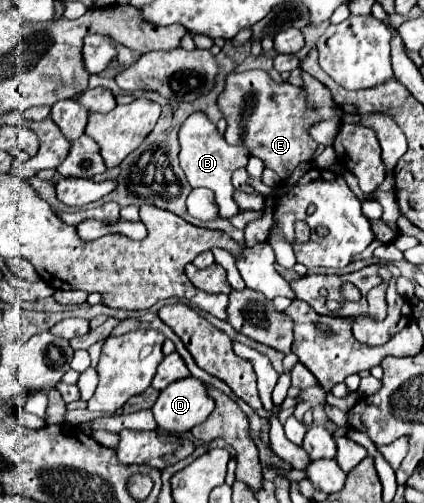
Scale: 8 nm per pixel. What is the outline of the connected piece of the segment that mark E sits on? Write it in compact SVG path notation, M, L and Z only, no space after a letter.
M261 69L245 71L245 73L233 71L225 77L225 87L217 97L217 105L223 111L223 117L227 121L225 141L229 141L231 145L243 145L251 155L259 157L265 163L265 167L273 169L281 179L287 179L299 167L299 163L311 161L311 155L313 155L317 143L309 137L307 129L311 123L317 123L319 117L315 111L307 109L305 91L301 87L295 87L291 83L275 83Z

